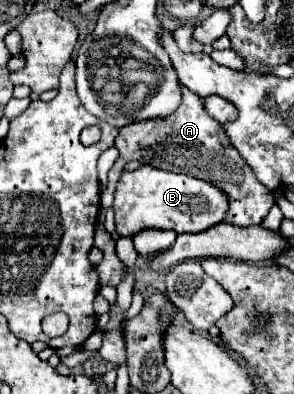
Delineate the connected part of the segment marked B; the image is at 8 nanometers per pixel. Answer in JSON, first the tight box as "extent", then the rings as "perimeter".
{"extent":[114,165,228,237],"perimeter":[[[142,165],[136,171],[122,171],[116,187],[114,213],[116,231],[122,237],[132,237],[142,229],[172,229],[176,233],[198,233],[224,221],[228,199],[214,185],[196,177],[160,171],[152,165]]]}

